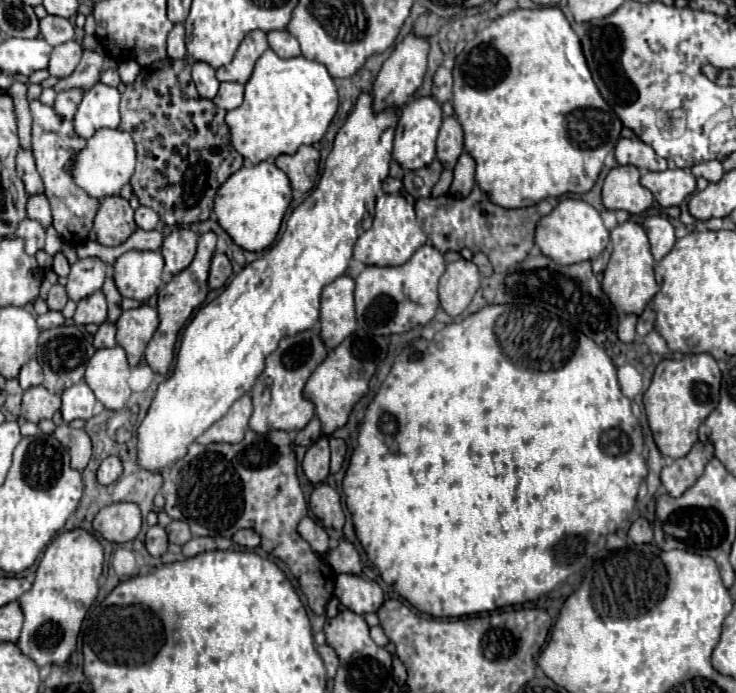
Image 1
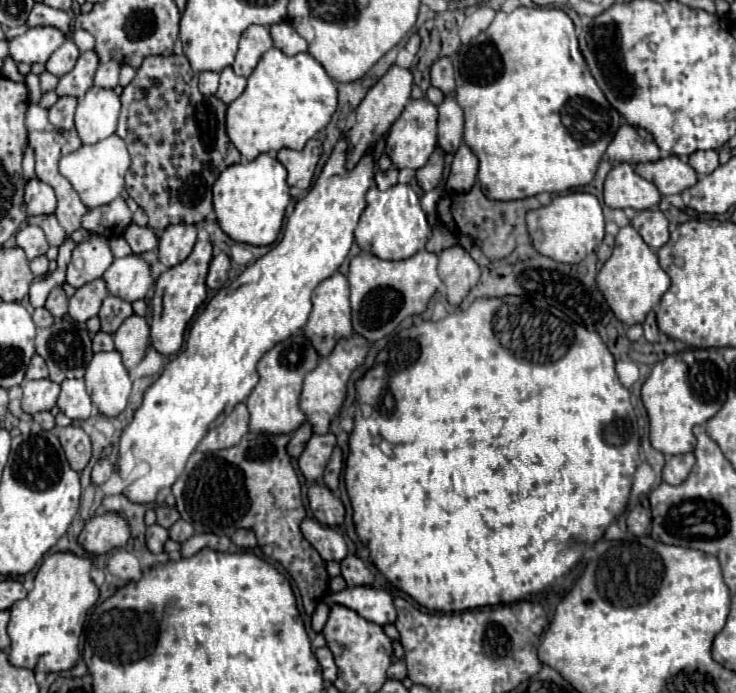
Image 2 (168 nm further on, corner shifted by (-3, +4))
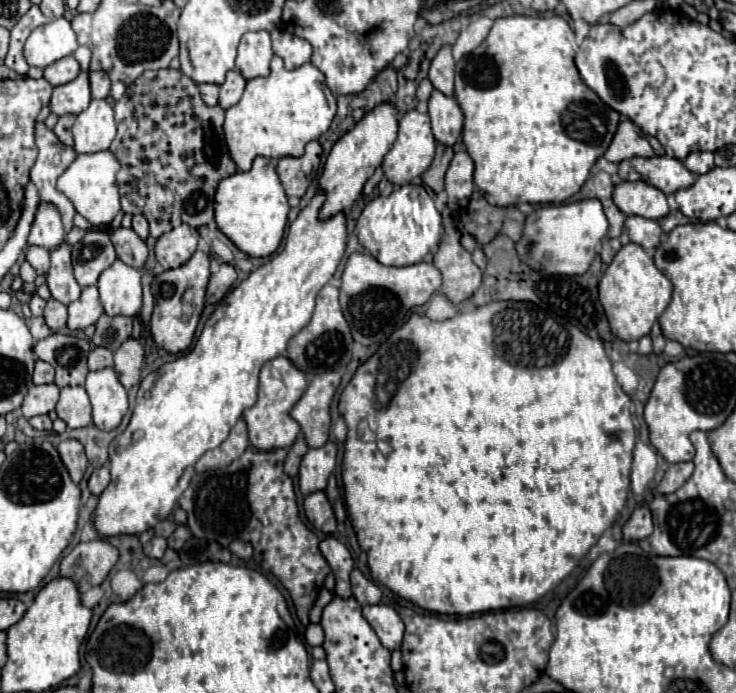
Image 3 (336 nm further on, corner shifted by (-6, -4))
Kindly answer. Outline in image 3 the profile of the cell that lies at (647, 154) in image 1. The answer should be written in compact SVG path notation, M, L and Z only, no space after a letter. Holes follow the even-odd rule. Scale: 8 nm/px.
M628 119L622 121L618 125L618 133L614 135L614 141L610 143L604 157L612 163L620 163L620 161L632 159L632 157L654 157L654 149L650 147L648 139L642 135L644 133L632 121L628 121Z

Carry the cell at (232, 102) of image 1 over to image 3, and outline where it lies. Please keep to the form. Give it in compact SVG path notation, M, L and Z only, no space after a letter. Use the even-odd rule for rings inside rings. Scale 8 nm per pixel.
M230 71L226 75L226 81L220 85L220 107L228 109L236 105L244 93L244 87L246 87L246 79L238 71Z

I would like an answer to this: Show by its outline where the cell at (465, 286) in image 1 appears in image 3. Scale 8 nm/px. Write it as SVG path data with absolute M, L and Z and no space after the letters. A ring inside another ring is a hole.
M450 209L442 211L444 235L438 251L434 253L434 265L442 273L442 293L452 303L462 303L474 295L482 283L482 271L474 265L472 255L460 245L460 231L454 225Z

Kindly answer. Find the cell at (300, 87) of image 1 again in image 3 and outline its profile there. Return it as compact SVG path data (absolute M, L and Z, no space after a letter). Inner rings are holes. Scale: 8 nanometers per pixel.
M274 57L270 63L270 75L268 77L256 77L246 83L242 99L226 109L226 121L224 121L224 135L228 151L238 167L238 171L250 171L254 157L262 155L268 159L280 159L280 157L302 157L306 143L320 139L332 123L336 115L336 97L328 89L324 75L320 69L316 69L312 63L306 63L294 71L288 71L280 57Z

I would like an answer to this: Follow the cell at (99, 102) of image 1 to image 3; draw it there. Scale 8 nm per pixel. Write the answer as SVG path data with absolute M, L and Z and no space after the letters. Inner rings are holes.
M92 99L90 107L76 117L72 133L74 149L78 153L96 153L108 149L116 137L112 105L106 99Z

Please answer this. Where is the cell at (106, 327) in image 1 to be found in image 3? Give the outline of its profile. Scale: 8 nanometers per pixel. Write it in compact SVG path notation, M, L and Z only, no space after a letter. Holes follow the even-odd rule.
M94 347L88 355L88 369L96 371L96 369L104 369L114 365L114 353L106 347Z

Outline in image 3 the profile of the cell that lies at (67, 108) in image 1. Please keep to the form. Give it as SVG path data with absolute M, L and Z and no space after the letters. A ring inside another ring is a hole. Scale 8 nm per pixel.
M62 115L62 117L58 119L56 127L54 127L56 137L58 137L64 145L68 145L68 147L74 145L74 141L72 141L72 123L74 123L74 115Z

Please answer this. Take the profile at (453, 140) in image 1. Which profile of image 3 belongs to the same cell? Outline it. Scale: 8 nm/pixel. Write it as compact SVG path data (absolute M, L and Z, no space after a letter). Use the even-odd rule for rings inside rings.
M434 89L428 101L428 109L430 109L432 133L436 141L454 147L454 143L462 137L462 129L464 129L464 115L462 109L458 107L458 101Z

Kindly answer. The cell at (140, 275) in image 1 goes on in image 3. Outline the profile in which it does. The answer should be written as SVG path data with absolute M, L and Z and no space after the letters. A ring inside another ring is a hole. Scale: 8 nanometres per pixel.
M120 259L106 269L98 279L98 291L108 315L134 317L142 307L142 271L122 263Z

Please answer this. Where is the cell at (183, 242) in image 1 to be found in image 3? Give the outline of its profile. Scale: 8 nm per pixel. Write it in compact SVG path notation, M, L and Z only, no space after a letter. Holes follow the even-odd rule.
M182 223L180 227L174 227L170 233L164 233L156 241L156 261L164 269L176 269L184 265L192 253L196 251L200 235L194 227Z

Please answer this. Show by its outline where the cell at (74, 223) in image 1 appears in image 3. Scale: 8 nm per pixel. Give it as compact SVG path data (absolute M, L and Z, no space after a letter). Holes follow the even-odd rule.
M36 123L36 147L38 147L38 157L30 171L30 179L38 187L40 199L50 201L58 207L64 231L68 233L74 227L76 209L72 201L56 189L56 179L66 171L66 167L76 159L78 153L72 147L62 145L56 133L48 129L44 123Z

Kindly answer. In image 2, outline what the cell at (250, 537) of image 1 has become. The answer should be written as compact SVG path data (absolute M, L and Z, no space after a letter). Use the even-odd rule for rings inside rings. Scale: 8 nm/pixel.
M239 529L231 535L231 541L241 547L241 549L253 549L257 545L257 539L255 539L255 533L249 531L249 529Z

